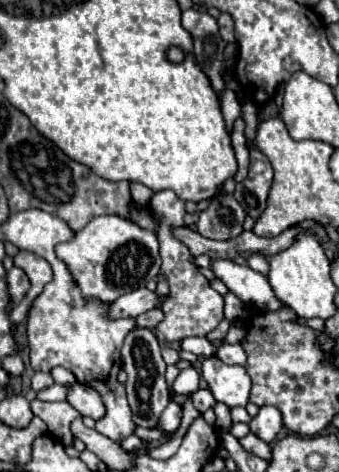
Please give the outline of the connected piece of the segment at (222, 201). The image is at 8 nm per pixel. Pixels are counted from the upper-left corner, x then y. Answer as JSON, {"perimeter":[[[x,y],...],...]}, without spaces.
{"perimeter":[[[224,195],[200,213],[198,233],[208,239],[234,239],[244,231],[244,209],[232,195]]]}

